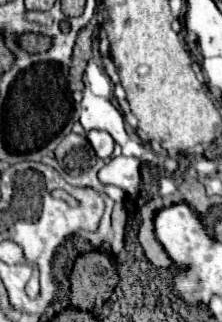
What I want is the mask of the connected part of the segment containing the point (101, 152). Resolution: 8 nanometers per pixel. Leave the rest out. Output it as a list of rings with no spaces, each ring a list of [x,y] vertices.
[[[90,131],[90,133],[86,133],[86,139],[90,141],[90,145],[94,147],[94,151],[96,151],[96,155],[100,159],[108,159],[112,155],[114,139],[108,133],[104,133],[104,131]]]

